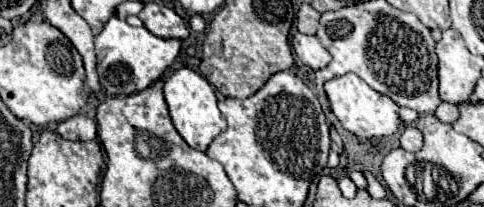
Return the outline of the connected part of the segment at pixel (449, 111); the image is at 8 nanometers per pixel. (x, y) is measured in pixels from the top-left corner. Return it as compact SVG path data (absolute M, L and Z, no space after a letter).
M441 102L441 106L435 110L435 116L437 116L439 120L443 120L443 122L451 124L453 120L457 120L459 110L457 110L457 106L455 106L455 104L445 104L445 102Z

